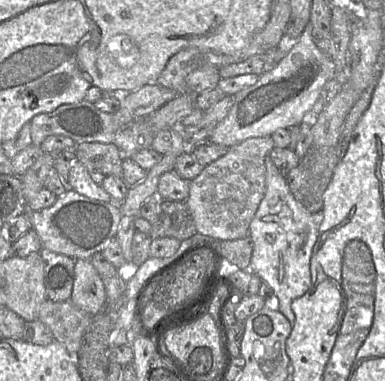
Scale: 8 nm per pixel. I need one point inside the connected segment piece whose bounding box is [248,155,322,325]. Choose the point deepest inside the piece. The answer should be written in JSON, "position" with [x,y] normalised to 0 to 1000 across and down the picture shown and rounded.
{"position":[735,612]}

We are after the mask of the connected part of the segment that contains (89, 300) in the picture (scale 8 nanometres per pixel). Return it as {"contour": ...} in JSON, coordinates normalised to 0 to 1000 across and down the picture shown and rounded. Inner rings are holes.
{"contour":[[[229,680],[195,682],[192,740],[179,787],[234,824],[278,819],[265,730]]]}

